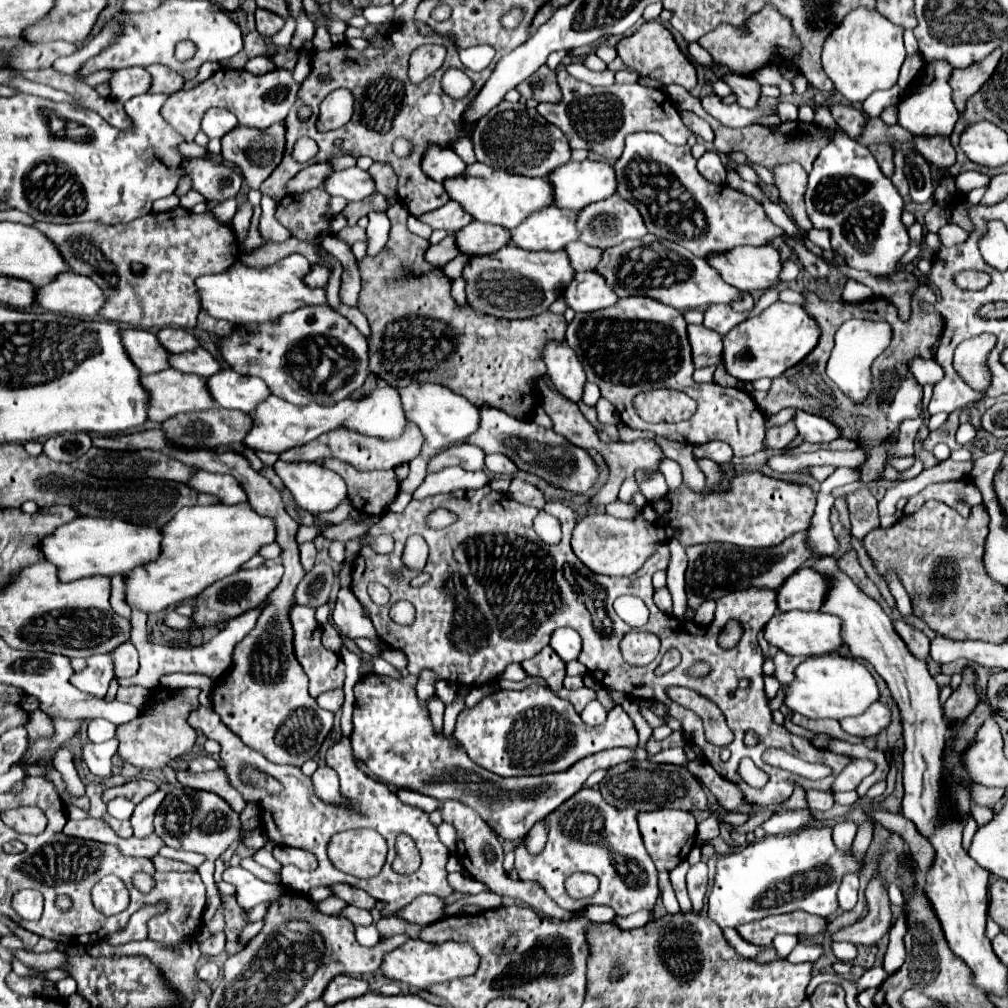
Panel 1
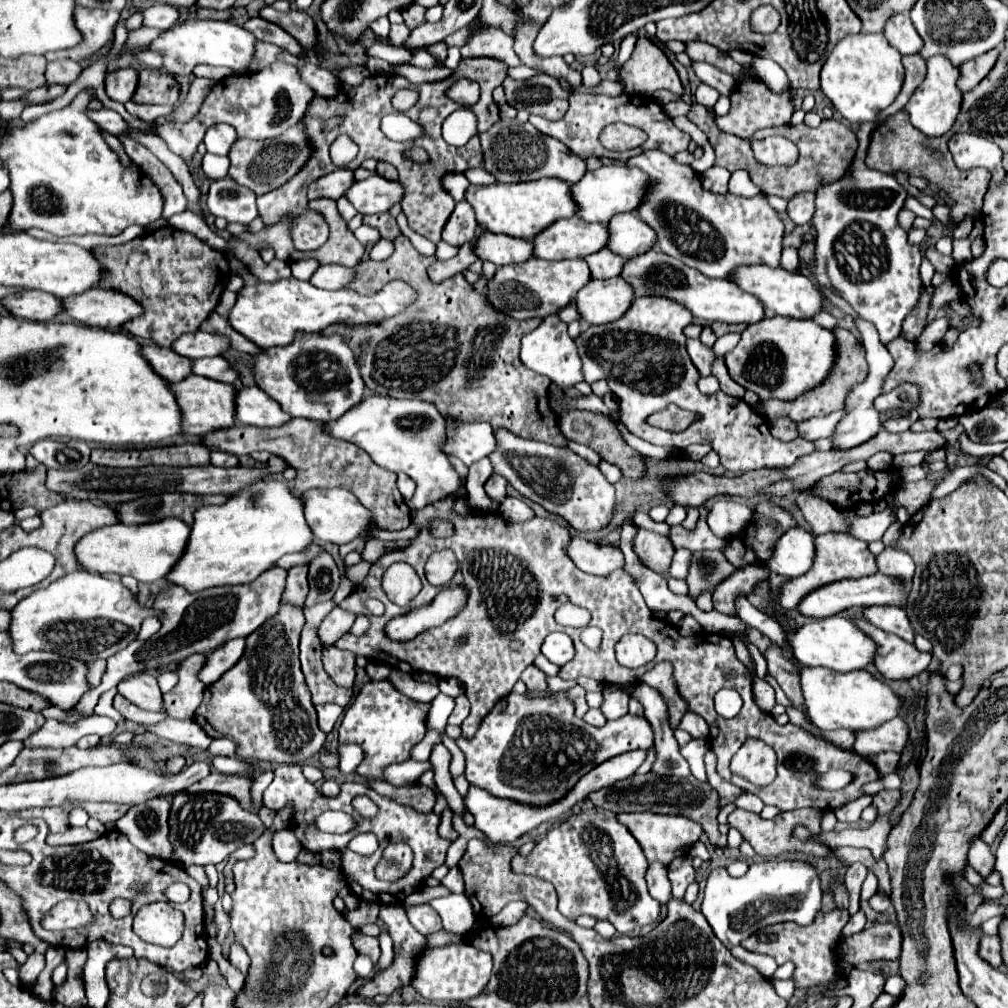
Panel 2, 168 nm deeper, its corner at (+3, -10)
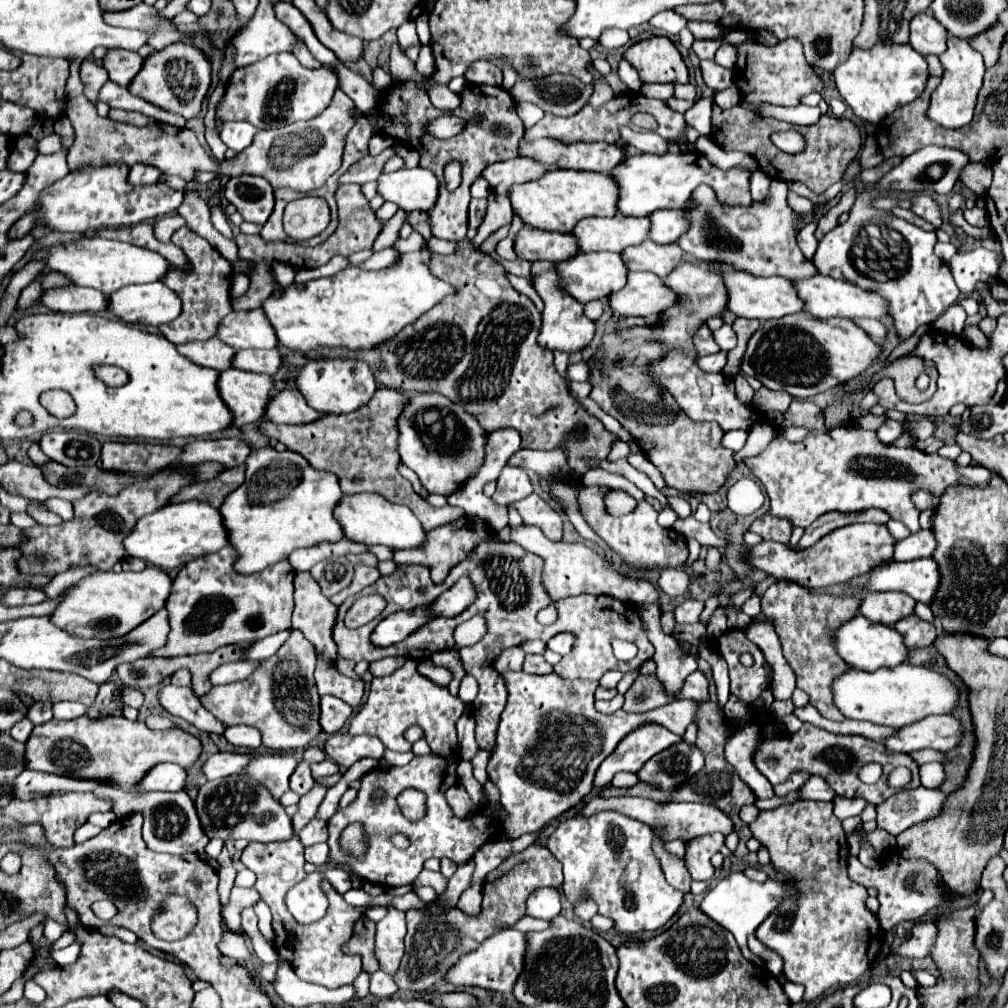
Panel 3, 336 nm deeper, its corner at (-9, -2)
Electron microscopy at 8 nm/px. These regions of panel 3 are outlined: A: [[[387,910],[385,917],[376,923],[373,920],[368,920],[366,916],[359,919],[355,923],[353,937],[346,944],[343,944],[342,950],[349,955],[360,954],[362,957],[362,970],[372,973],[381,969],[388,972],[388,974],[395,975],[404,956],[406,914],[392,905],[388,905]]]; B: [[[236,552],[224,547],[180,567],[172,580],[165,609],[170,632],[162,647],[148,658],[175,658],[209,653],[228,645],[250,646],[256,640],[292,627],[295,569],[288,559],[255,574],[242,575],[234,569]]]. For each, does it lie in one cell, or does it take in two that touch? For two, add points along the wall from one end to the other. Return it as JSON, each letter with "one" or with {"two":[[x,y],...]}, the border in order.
{"A":{"two":[[376,923],[373,945],[375,958],[380,968]]},"B":"one"}

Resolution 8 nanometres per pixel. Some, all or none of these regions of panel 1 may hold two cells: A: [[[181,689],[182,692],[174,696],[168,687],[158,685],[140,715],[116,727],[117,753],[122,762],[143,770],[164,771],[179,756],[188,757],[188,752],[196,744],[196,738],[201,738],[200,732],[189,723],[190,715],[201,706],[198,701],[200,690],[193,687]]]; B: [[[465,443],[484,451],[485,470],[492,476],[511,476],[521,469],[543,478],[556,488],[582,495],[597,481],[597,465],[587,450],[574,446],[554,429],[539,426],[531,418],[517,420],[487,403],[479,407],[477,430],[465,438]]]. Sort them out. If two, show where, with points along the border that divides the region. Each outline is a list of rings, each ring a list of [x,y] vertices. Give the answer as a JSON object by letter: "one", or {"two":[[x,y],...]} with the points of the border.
{"A":"one","B":{"two":[[485,455],[492,452],[503,453],[518,468]]}}

